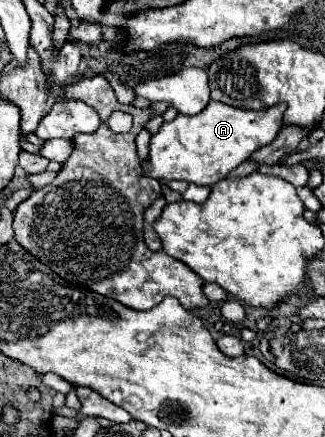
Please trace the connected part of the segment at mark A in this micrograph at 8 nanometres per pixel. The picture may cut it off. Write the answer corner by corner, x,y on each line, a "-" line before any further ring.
209,101
199,115
189,117
179,113
173,121
163,123
159,133
151,137
149,161
143,163
143,171
163,183
183,179
187,183
211,187
225,179
237,165
247,161
257,149
269,145
277,137
283,125
285,107
285,103
277,103
263,111
251,111

